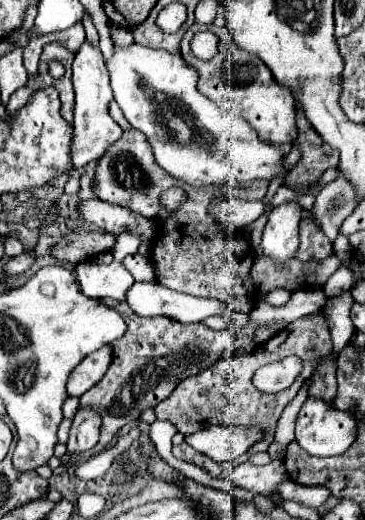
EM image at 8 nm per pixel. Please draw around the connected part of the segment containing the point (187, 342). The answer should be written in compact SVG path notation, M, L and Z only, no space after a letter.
M108 300L104 304L120 312L128 330L122 338L110 342L112 366L108 368L108 374L104 374L104 378L80 398L82 406L94 406L102 414L100 440L92 448L94 454L102 452L124 424L138 420L142 410L154 408L158 402L168 398L184 378L196 376L204 368L214 366L226 350L232 350L234 344L234 336L228 330L212 330L206 324L182 324L160 316L142 318L136 316L126 302Z

